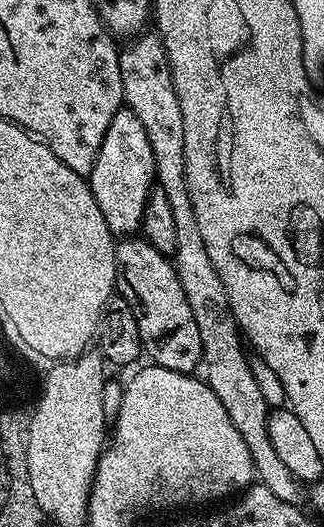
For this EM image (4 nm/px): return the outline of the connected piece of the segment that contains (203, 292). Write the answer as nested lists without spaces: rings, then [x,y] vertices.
[[[145,31],[125,45],[128,46],[120,49],[124,105],[134,111],[134,115],[138,115],[146,131],[150,151],[154,151],[155,184],[166,195],[174,214],[178,243],[174,264],[178,283],[182,283],[182,291],[186,291],[186,303],[190,303],[190,312],[194,314],[194,323],[198,323],[198,335],[202,335],[203,380],[214,391],[214,395],[218,395],[222,407],[226,407],[226,415],[230,415],[238,435],[242,435],[246,442],[250,459],[256,468],[255,476],[270,491],[274,491],[278,499],[291,505],[300,505],[305,500],[305,490],[290,467],[278,459],[274,443],[270,443],[269,405],[254,379],[249,354],[244,354],[246,342],[240,332],[240,325],[234,319],[230,299],[226,299],[226,287],[222,287],[222,279],[218,279],[218,271],[214,271],[214,263],[210,263],[210,255],[206,255],[206,243],[202,243],[202,231],[198,231],[198,219],[194,219],[194,207],[190,203],[186,183],[186,130],[182,127],[182,107],[178,103],[178,91],[174,91],[174,79],[170,75],[164,41],[159,32]]]

